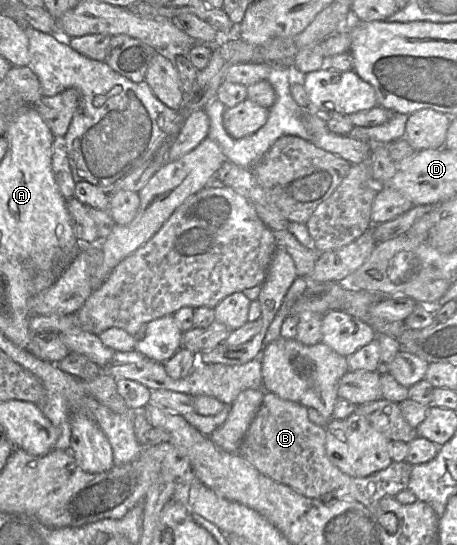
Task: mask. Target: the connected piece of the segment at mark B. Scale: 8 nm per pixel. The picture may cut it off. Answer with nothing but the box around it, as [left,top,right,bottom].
[237,392,412,518]

